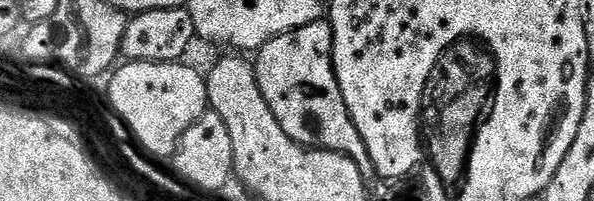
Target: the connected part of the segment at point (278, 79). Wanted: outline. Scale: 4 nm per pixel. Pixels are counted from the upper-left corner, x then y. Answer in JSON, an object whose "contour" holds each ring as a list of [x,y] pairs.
{"contour":[[[329,20],[313,21],[308,27],[288,31],[272,39],[263,49],[257,50],[258,61],[253,62],[254,70],[264,91],[272,115],[284,127],[286,134],[307,149],[323,149],[344,155],[360,167],[362,178],[367,183],[379,180],[376,167],[348,115],[348,103],[340,95],[340,83],[334,74],[334,32]]]}

